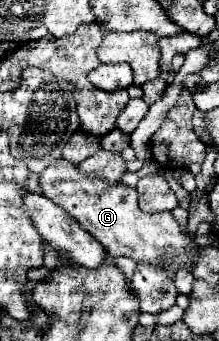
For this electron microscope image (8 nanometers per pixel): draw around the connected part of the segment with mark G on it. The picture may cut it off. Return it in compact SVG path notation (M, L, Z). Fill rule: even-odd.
M59 158L53 160L39 178L41 192L59 204L65 212L69 212L91 236L95 236L109 256L129 256L135 262L149 264L165 264L171 258L173 268L193 266L193 258L199 248L189 238L187 230L177 224L171 212L145 214L139 210L139 194L135 188L125 184L111 184L103 178L93 178L93 174L83 174L77 164Z

